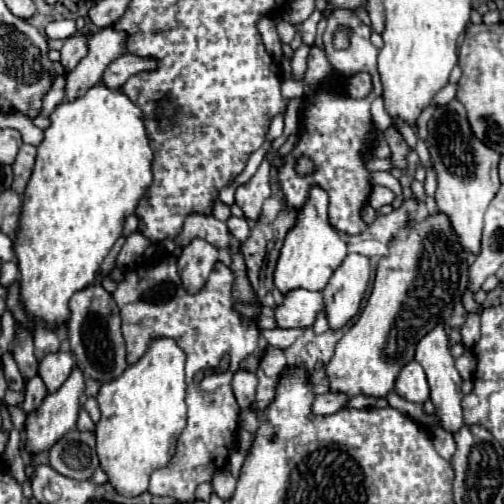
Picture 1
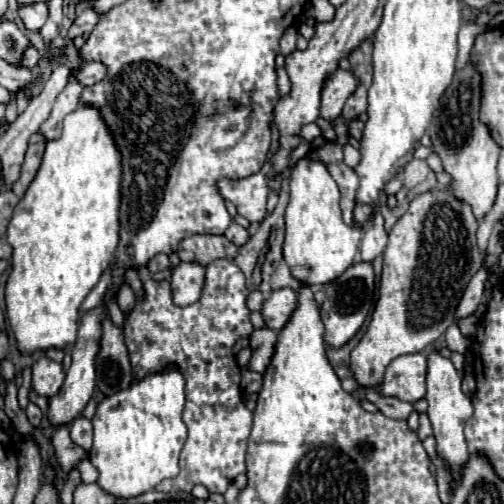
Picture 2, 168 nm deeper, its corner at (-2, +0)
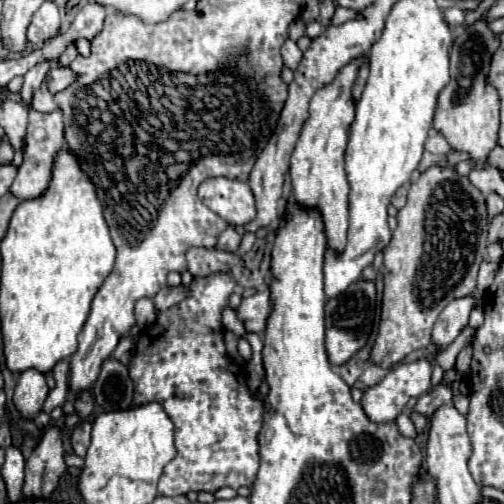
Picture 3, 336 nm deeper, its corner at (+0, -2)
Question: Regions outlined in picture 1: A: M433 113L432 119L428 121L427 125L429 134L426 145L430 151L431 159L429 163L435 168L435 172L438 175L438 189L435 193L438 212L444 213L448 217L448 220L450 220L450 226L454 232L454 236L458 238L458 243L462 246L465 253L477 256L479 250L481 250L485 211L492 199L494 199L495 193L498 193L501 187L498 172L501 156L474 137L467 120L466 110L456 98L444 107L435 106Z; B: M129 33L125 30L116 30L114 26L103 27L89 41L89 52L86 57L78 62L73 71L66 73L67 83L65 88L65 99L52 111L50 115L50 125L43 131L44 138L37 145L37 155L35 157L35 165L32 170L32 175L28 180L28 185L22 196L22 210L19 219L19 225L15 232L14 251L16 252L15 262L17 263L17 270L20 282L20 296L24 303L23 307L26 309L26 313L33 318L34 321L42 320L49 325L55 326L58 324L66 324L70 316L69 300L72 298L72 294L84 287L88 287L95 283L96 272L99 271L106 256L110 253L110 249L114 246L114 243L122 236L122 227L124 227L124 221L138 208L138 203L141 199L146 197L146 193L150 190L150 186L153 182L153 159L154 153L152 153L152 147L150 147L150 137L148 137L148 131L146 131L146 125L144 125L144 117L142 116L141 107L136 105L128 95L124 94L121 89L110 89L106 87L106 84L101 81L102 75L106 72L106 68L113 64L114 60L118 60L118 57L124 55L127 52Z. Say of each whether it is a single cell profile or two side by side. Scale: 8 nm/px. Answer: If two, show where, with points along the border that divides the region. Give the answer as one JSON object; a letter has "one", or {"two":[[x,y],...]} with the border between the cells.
{"A":"one","B":{"two":[[100,81],[96,82],[80,96],[72,100],[66,100]]}}

